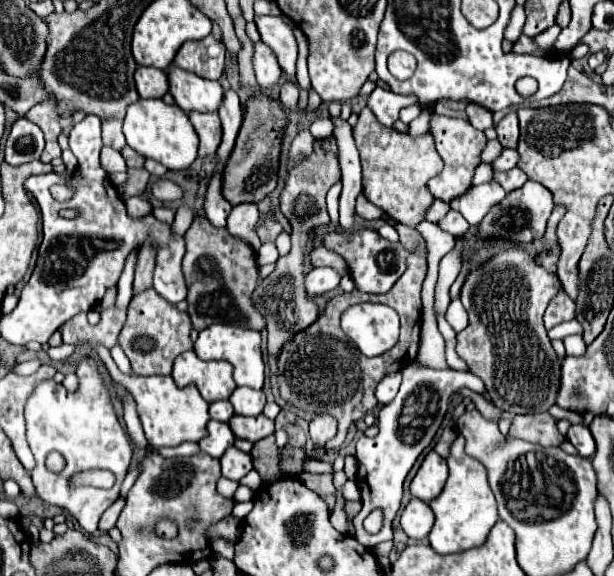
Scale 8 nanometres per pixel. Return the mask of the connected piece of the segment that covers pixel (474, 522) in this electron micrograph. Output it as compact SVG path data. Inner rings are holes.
M463 436L455 438L451 446L451 456L447 458L447 465L449 475L443 486L443 492L429 502L435 514L435 526L429 532L429 542L431 548L439 554L453 554L481 546L493 524L499 520L495 496L487 482L487 470L479 460L471 458L465 452Z

